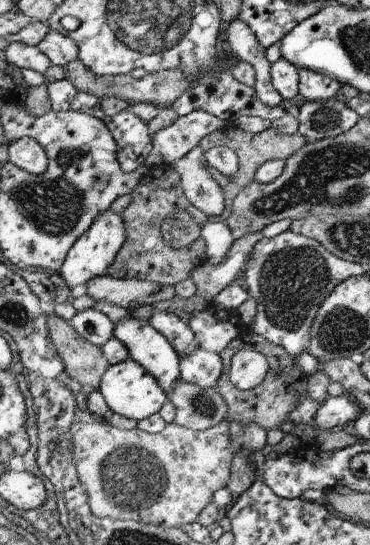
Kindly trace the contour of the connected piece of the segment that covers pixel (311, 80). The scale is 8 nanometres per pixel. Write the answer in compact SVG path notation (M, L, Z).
M298 68L298 91L308 102L338 97L343 84L319 72Z

